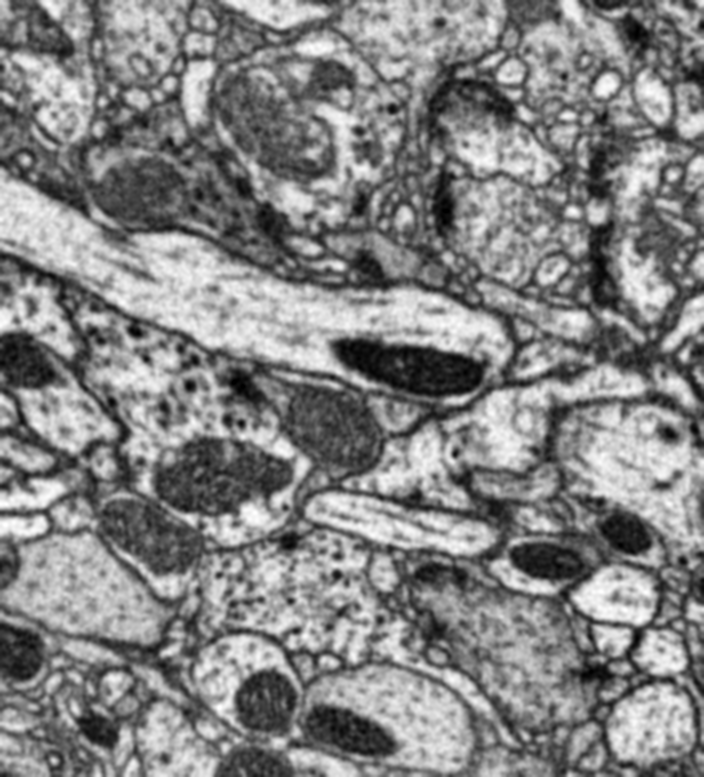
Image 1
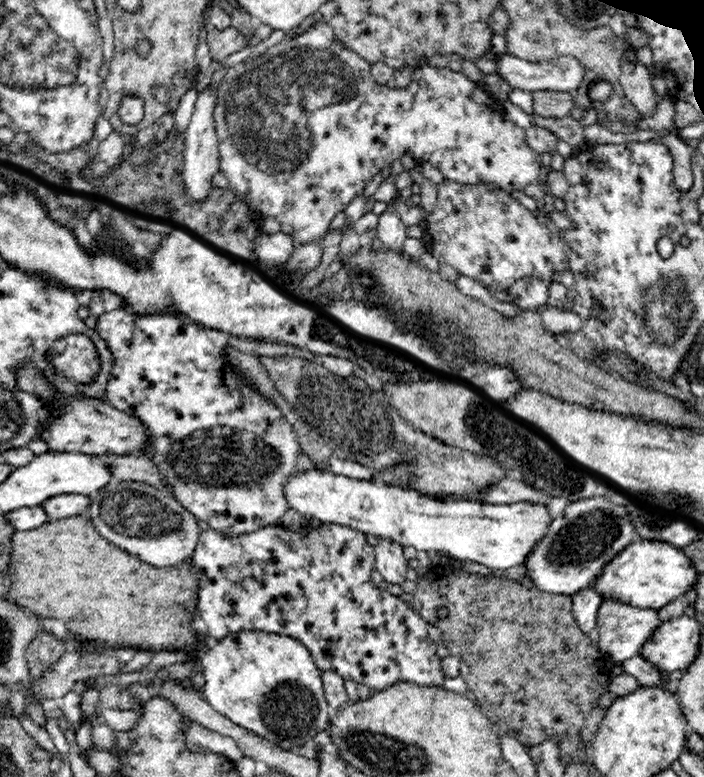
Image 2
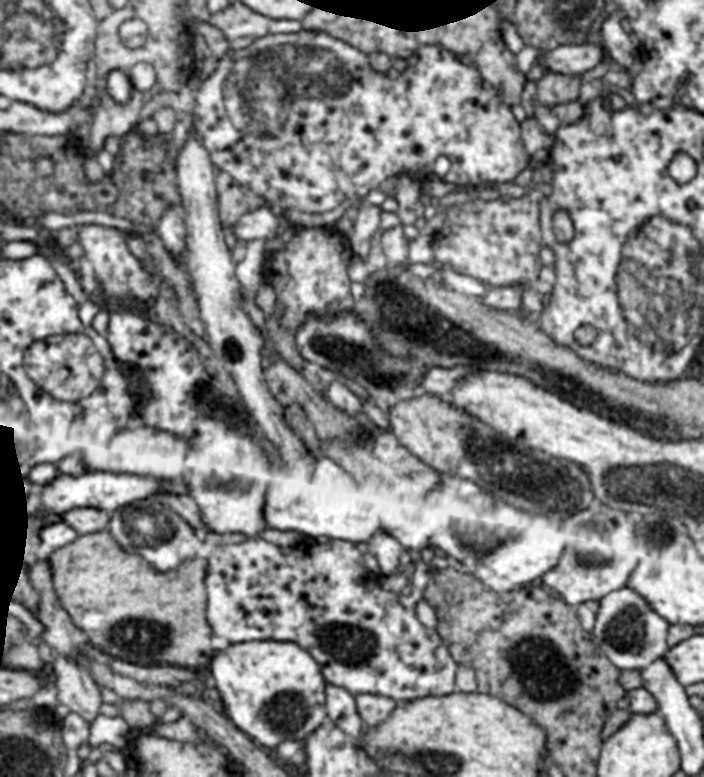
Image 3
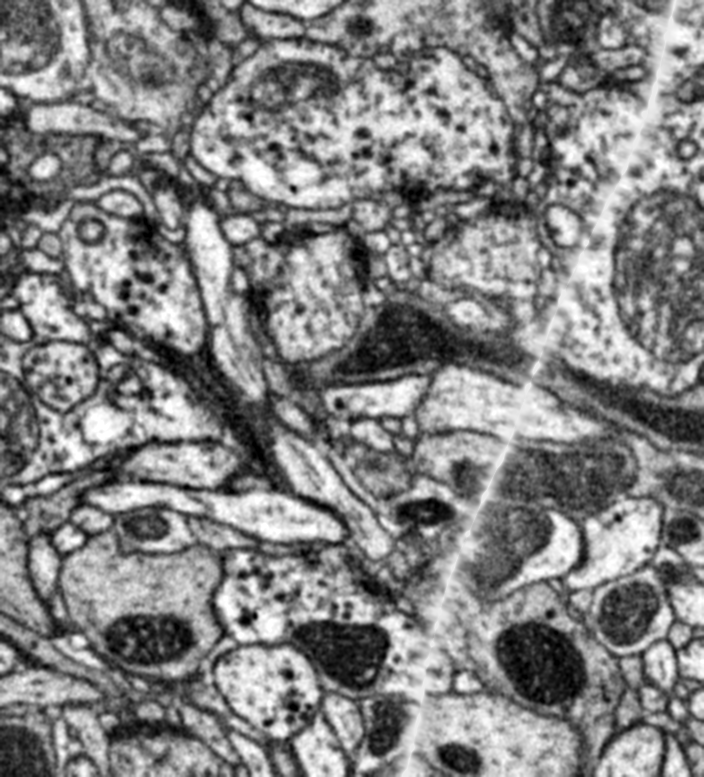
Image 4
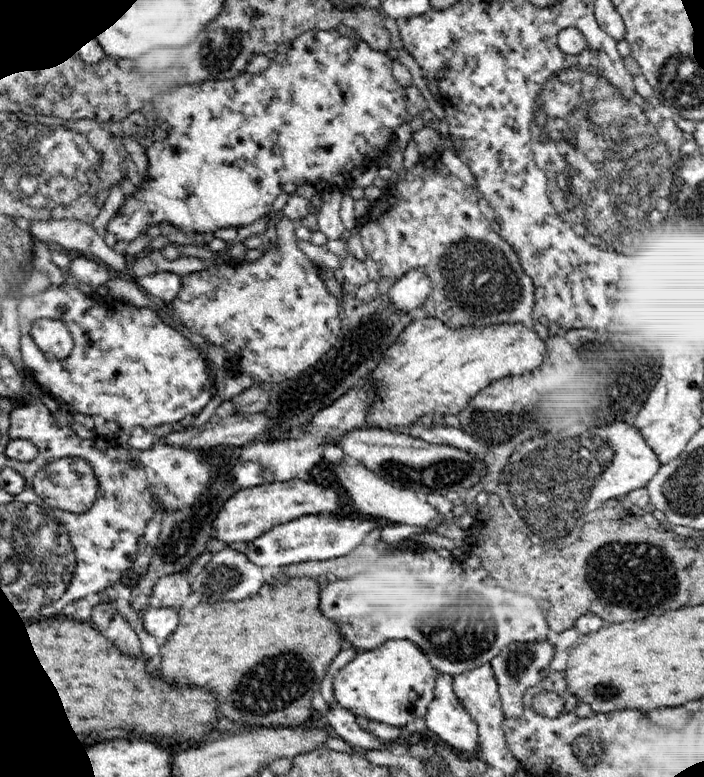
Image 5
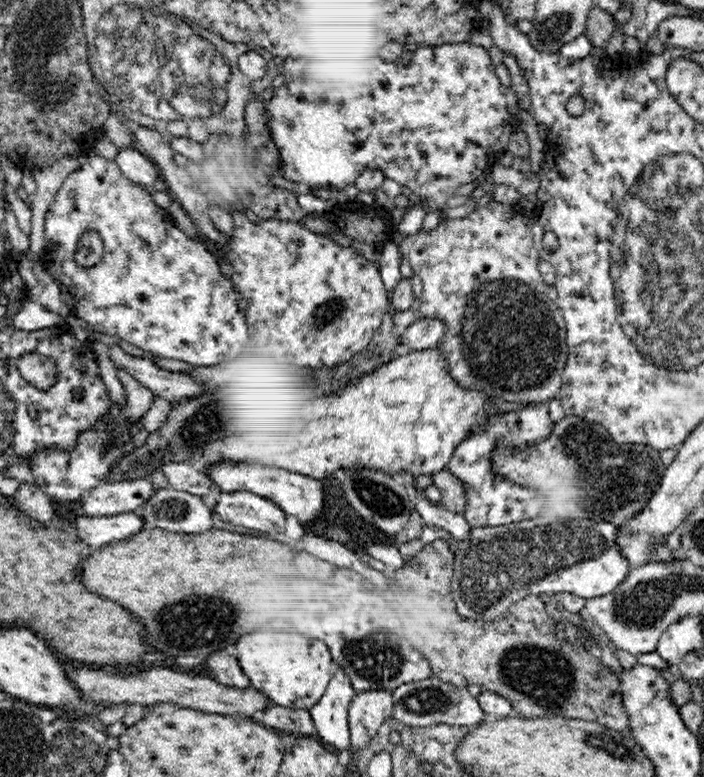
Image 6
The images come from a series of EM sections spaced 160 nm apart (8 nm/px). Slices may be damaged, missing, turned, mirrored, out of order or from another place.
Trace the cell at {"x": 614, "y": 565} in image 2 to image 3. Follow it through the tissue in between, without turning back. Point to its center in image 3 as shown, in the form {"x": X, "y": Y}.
{"x": 670, "y": 586}

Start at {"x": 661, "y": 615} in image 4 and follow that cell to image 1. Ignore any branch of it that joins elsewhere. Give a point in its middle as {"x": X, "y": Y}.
{"x": 613, "y": 640}

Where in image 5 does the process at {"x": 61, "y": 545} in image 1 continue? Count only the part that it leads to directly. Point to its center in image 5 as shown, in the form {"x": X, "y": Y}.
{"x": 265, "y": 657}

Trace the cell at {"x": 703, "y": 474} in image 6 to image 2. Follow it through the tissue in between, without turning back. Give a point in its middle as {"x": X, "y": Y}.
{"x": 587, "y": 535}

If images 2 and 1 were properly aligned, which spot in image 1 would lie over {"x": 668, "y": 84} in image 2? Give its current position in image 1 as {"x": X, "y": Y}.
{"x": 672, "y": 75}

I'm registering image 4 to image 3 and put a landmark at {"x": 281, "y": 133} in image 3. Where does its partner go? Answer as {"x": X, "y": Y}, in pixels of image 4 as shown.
{"x": 285, "y": 139}

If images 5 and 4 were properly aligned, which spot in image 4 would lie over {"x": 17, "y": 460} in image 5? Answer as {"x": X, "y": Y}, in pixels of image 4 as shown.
{"x": 13, "y": 333}

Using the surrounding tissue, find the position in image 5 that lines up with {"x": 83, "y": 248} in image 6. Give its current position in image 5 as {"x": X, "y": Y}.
{"x": 56, "y": 359}

